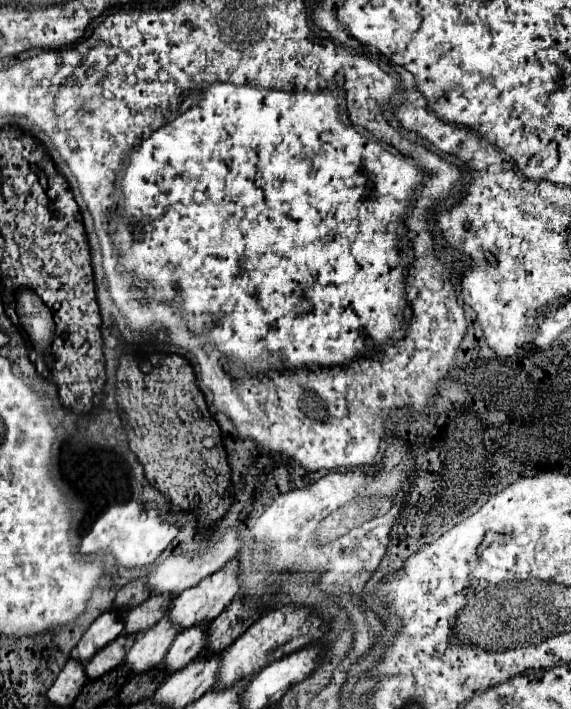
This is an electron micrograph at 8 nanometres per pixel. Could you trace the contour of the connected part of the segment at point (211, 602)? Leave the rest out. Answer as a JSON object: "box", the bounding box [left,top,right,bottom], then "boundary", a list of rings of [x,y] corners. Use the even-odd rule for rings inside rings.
{"box":[168,558,240,630],"boundary":[[[232,558],[226,566],[222,566],[212,576],[200,580],[196,586],[180,592],[180,596],[174,600],[172,610],[168,612],[168,618],[174,624],[180,624],[182,630],[190,628],[190,626],[198,626],[202,622],[212,622],[232,602],[232,598],[238,594],[238,588],[240,588],[238,576],[240,576],[240,562],[238,562],[238,558]]]}

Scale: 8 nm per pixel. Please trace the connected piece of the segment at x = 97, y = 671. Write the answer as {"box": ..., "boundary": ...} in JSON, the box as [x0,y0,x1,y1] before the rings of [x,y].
{"box":[86,634,136,680],"boundary":[[[122,634],[116,640],[112,640],[108,646],[104,646],[100,652],[96,652],[96,656],[92,656],[92,660],[86,664],[88,678],[96,680],[96,676],[102,676],[108,670],[116,668],[126,658],[126,652],[130,650],[130,640],[134,644],[136,634]]]}

